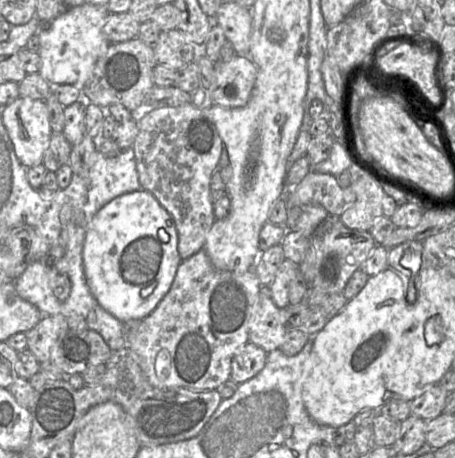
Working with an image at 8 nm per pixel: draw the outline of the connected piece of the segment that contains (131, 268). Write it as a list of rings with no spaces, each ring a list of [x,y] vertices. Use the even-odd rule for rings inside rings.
[[[140,188],[115,197],[95,214],[85,233],[82,259],[91,294],[104,310],[121,322],[144,319],[156,308],[172,285],[182,261],[177,246],[175,223],[152,193]]]

